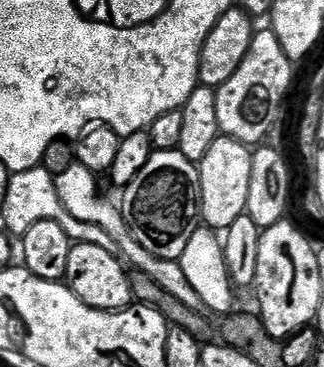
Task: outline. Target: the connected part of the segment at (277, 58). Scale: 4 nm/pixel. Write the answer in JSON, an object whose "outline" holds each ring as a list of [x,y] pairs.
{"outline":[[[270,28],[260,29],[253,36],[253,44],[249,44],[249,52],[245,60],[241,60],[241,68],[225,80],[225,84],[216,89],[217,96],[217,124],[226,137],[235,138],[252,148],[258,147],[264,141],[266,134],[274,125],[280,124],[283,114],[283,101],[291,90],[291,57],[281,48],[281,40],[277,40],[275,31]]]}

